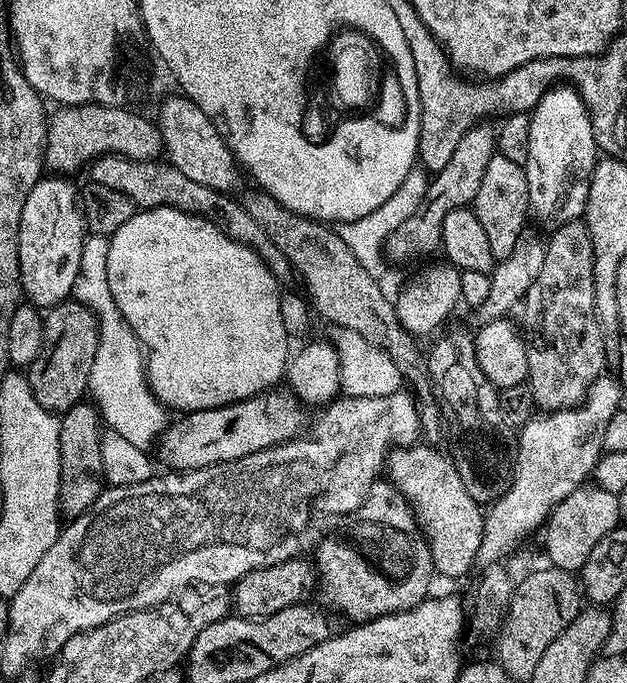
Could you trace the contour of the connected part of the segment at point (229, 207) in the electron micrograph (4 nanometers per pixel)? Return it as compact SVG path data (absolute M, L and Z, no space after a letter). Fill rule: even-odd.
M100 156L92 161L90 165L91 183L110 186L110 190L118 190L130 198L130 202L135 204L137 209L145 208L177 208L183 212L191 212L194 216L204 216L218 230L225 232L234 242L254 250L262 258L262 262L272 271L277 281L293 279L292 267L288 265L287 258L270 242L266 230L250 218L250 214L244 209L243 203L239 199L228 200L225 193L218 192L213 188L202 186L202 182L194 182L182 174L182 170L175 168L173 164L161 162L160 160L133 160L130 156Z

